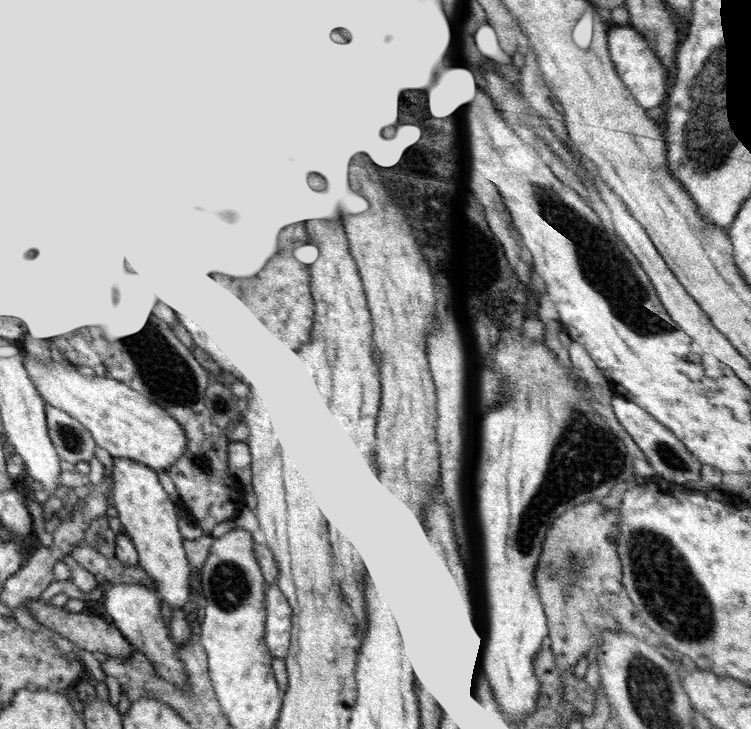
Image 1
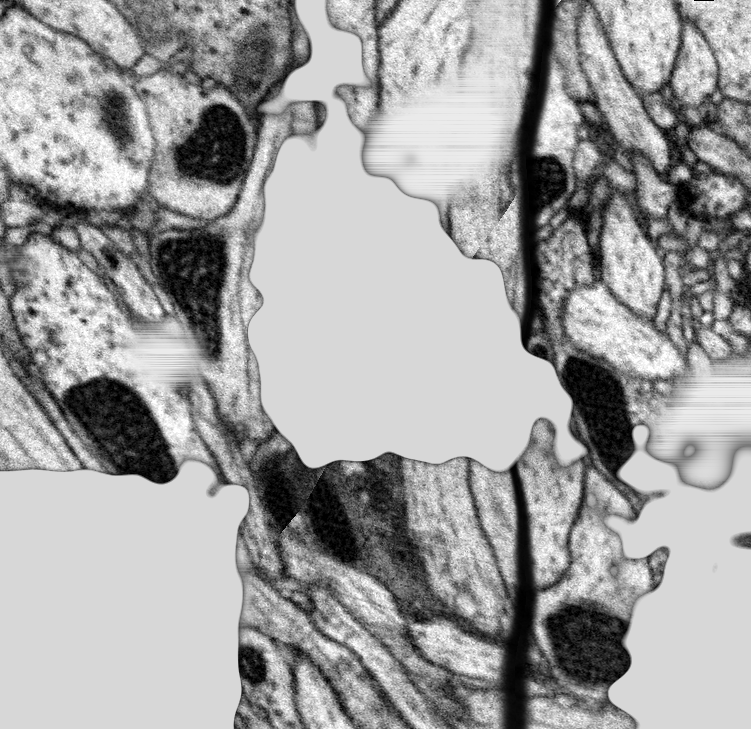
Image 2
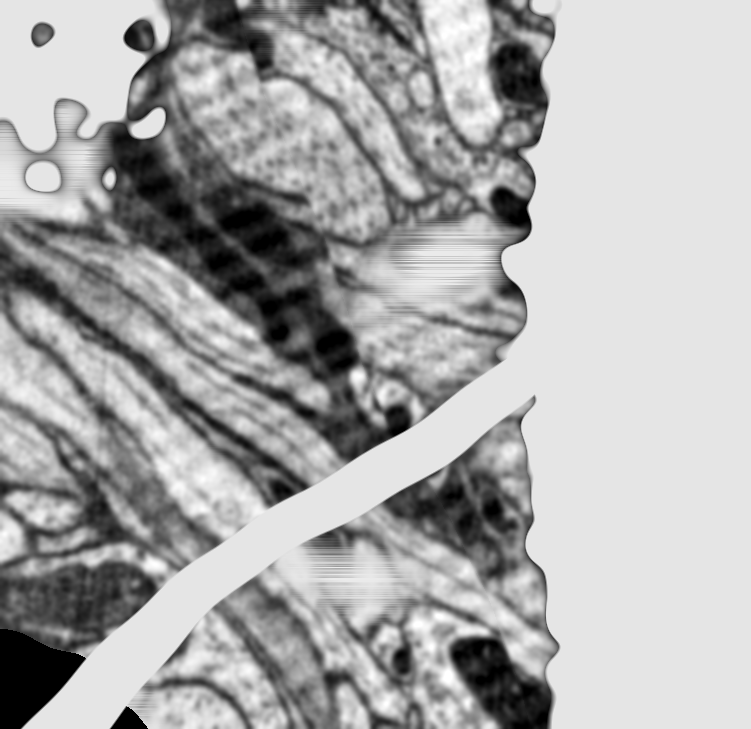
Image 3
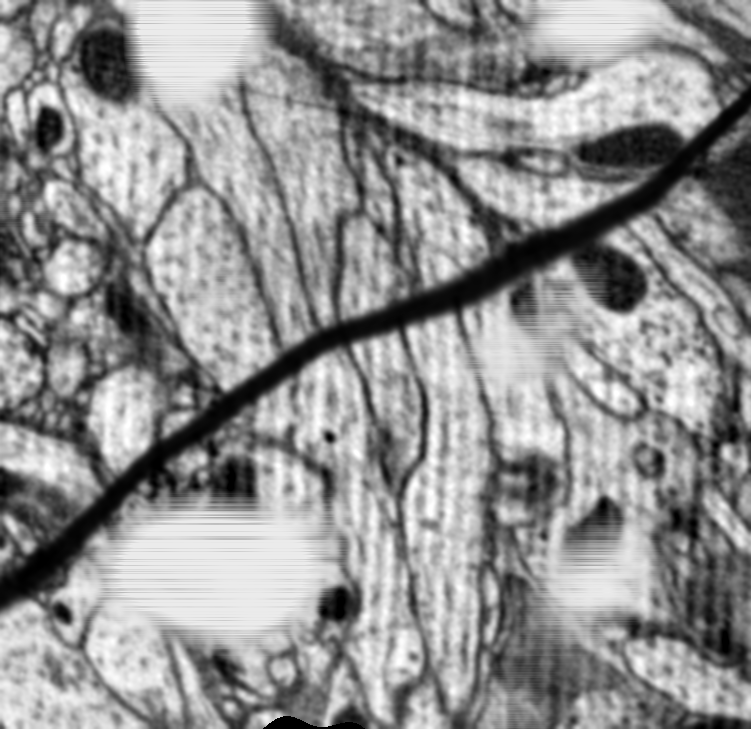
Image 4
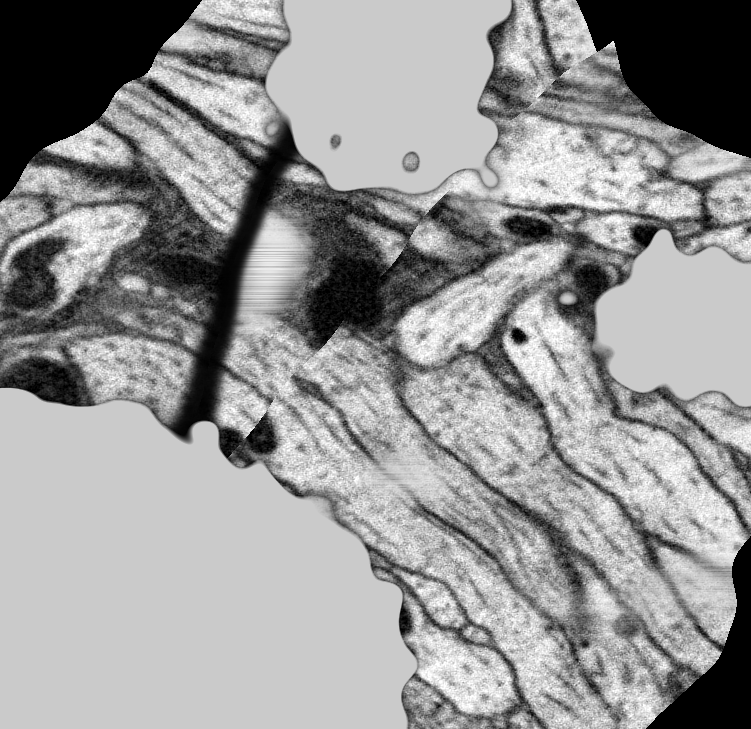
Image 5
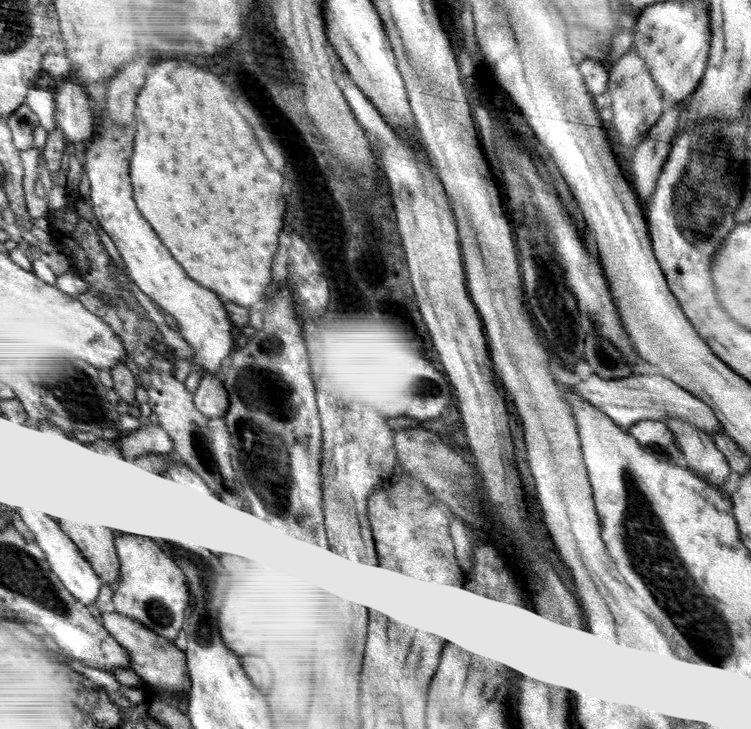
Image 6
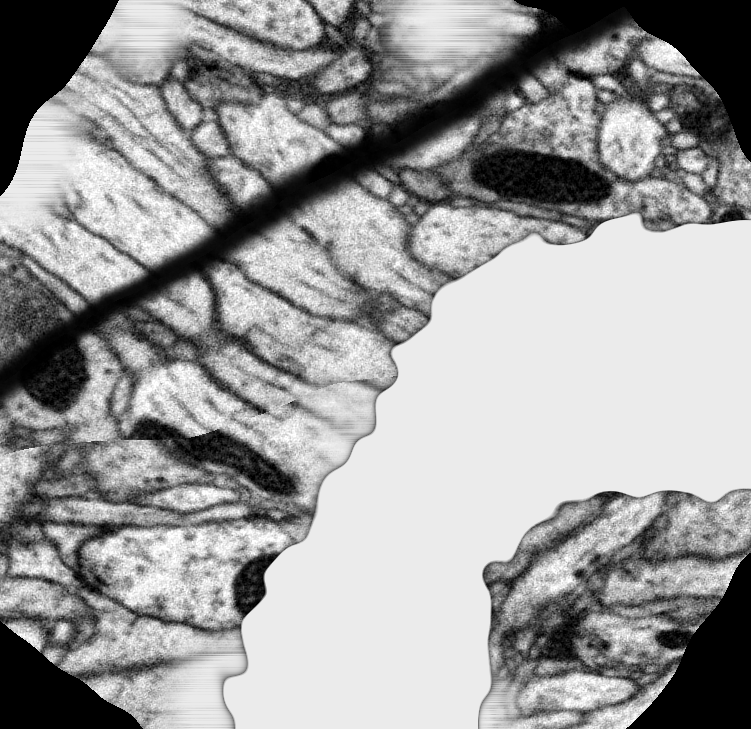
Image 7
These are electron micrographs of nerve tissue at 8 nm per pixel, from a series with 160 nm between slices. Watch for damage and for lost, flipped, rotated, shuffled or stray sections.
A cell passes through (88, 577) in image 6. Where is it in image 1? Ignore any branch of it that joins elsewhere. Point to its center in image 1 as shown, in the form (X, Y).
(22, 408)

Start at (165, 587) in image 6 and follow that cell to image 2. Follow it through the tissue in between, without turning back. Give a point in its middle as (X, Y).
(631, 270)

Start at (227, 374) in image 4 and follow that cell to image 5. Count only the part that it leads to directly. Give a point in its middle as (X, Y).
(165, 400)

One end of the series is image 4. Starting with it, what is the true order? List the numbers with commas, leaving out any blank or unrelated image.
4, 7, 2, 1, 5, 3, 6

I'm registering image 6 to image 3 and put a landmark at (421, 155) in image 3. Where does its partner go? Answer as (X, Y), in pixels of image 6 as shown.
(168, 319)

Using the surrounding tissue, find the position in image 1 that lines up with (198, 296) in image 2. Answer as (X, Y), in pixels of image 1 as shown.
(578, 426)

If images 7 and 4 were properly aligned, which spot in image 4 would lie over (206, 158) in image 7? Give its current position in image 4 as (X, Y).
(290, 640)

